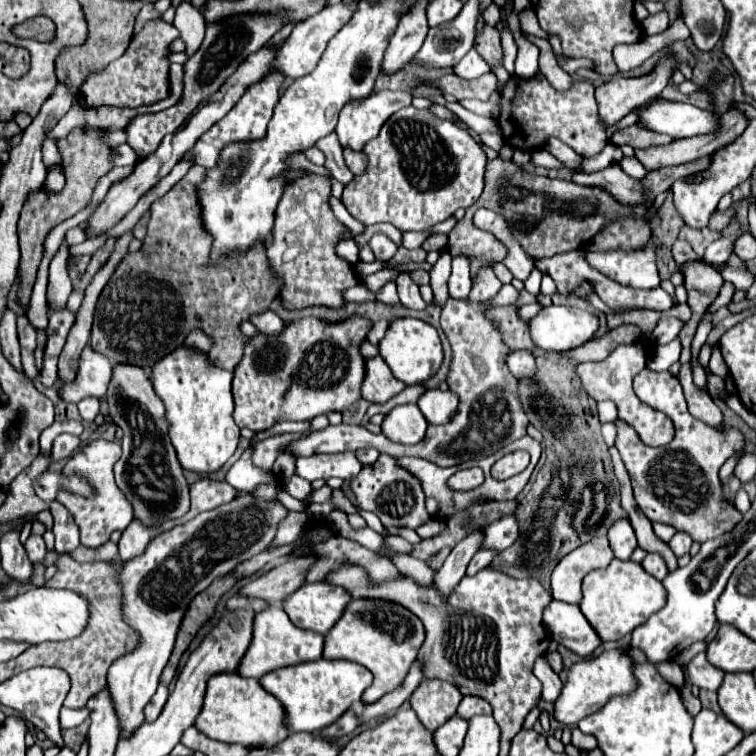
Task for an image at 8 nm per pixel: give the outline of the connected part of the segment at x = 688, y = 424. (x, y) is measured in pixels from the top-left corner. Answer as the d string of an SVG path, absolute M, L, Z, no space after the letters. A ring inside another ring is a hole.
M640 371L634 377L634 393L640 397L642 403L650 405L652 409L660 409L674 423L674 439L666 447L656 449L646 447L642 441L638 441L638 435L634 435L632 427L616 421L616 449L622 455L622 461L632 481L634 499L642 513L652 523L666 523L676 531L690 533L694 543L706 543L732 531L742 519L742 513L726 503L718 471L726 463L726 459L744 451L742 433L734 427L710 427L694 419L688 413L680 381L668 371Z

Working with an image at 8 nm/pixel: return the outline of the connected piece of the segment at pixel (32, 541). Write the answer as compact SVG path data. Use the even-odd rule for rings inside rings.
M30 535L26 545L24 545L26 553L28 553L28 559L32 565L36 563L42 563L44 557L46 557L46 545L44 545L44 539L38 537L38 535Z

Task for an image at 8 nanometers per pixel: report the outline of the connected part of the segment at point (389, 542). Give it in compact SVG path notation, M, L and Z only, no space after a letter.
M388 535L388 537L384 537L384 547L382 547L382 551L378 555L380 557L386 557L386 559L392 559L398 553L400 555L410 555L412 549L414 547L406 539L402 539L398 535Z

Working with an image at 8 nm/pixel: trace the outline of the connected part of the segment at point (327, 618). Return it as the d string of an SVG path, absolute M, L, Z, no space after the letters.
M304 583L284 601L284 611L290 621L302 629L324 635L342 617L350 593L332 583Z

